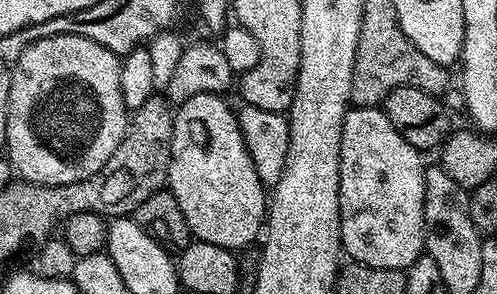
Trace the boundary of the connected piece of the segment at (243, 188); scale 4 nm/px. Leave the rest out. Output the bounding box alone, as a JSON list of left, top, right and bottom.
[166,93,269,252]

